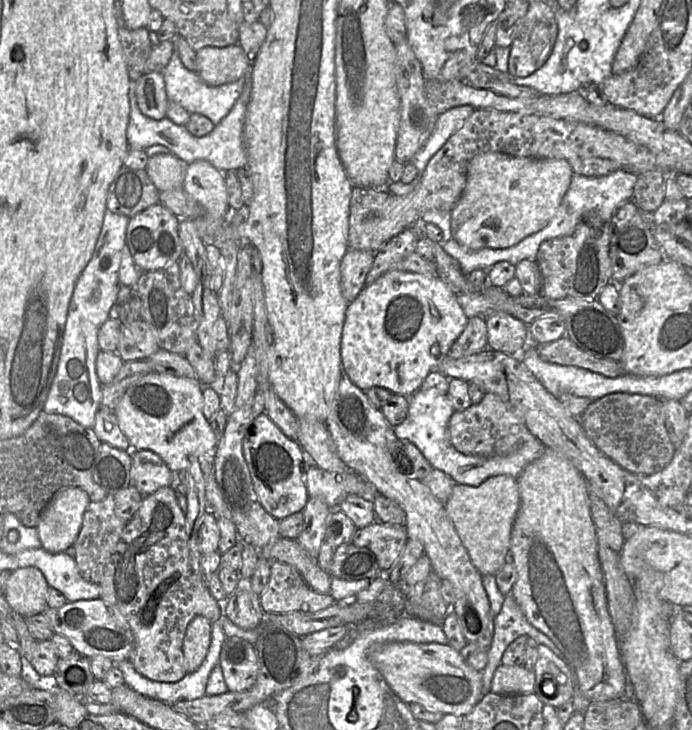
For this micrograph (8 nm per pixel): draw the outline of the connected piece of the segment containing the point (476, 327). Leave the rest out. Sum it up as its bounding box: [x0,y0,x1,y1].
[448,317,487,359]

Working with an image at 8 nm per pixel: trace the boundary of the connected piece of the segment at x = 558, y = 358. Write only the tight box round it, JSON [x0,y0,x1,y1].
[535,335,623,378]

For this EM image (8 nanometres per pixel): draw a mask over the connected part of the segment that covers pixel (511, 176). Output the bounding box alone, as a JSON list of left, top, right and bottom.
[451,152,573,250]

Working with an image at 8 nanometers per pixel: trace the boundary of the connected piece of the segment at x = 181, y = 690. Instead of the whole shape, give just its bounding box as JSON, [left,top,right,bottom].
[114,618,226,705]

